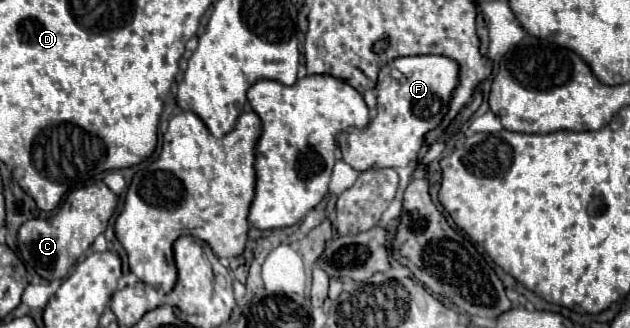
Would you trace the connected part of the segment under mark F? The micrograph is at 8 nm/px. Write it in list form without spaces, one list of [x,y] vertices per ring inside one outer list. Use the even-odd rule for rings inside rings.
[[[406,56],[388,62],[378,72],[376,118],[358,132],[342,132],[338,147],[342,160],[354,170],[398,168],[418,160],[426,132],[434,130],[448,112],[450,96],[458,84],[458,64],[446,56]]]

